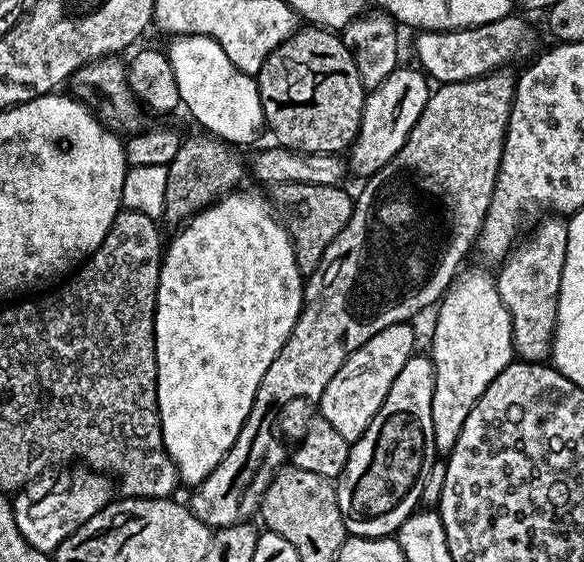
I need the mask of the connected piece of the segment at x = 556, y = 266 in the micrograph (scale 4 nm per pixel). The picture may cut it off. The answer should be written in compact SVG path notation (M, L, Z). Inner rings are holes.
M548 216L537 221L535 226L536 231L513 249L499 267L500 274L495 275L498 296L502 296L506 312L510 312L515 357L526 362L544 362L551 355L558 288L562 284L562 264L566 264L568 239L568 224L563 217Z

